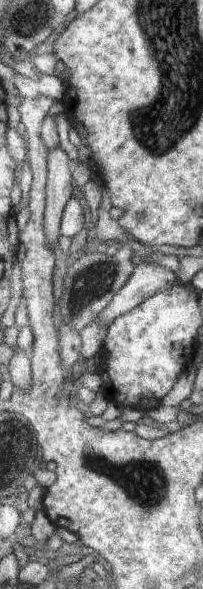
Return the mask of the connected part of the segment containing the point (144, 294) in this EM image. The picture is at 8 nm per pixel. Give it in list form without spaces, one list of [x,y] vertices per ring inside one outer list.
[[[138,261],[129,281],[105,306],[100,320],[107,326],[111,325],[119,316],[128,314],[148,297],[171,287],[177,280],[175,274],[168,269]]]

